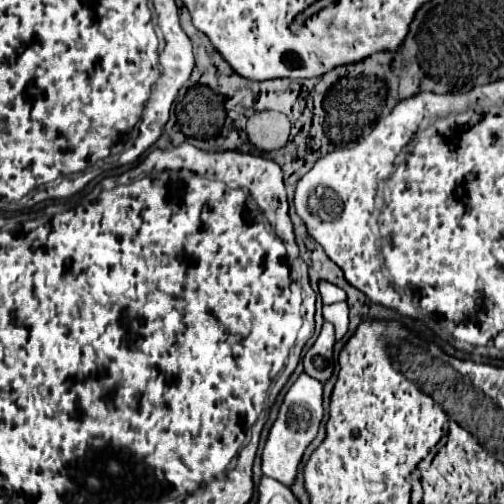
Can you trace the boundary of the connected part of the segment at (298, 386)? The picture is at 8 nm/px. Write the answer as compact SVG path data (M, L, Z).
M300 374L298 380L292 384L292 388L288 390L278 418L268 434L264 452L262 452L262 472L268 478L274 478L278 482L282 482L284 486L294 486L296 476L298 476L298 466L300 460L304 456L304 450L308 448L308 444L316 438L320 422L324 418L324 408L322 408L322 384L316 382L312 376L308 374Z

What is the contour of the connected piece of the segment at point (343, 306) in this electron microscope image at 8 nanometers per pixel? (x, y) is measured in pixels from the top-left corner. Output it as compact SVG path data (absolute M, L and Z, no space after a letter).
M340 302L340 304L332 304L332 306L324 306L324 320L334 324L336 328L336 340L342 340L342 336L348 332L348 304Z

